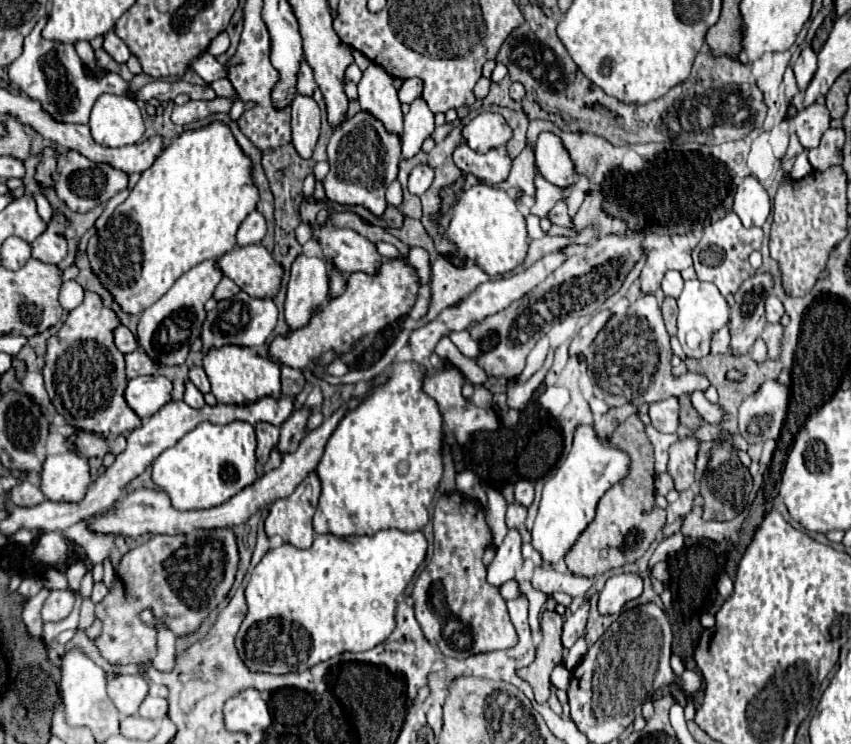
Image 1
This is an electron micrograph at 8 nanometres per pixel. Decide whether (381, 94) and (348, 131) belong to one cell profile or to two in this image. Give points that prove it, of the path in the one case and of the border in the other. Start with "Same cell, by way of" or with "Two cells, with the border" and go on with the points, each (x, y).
Two cells, with the border (361, 110), (367, 111), (372, 117), (382, 122), (387, 134), (401, 138)

